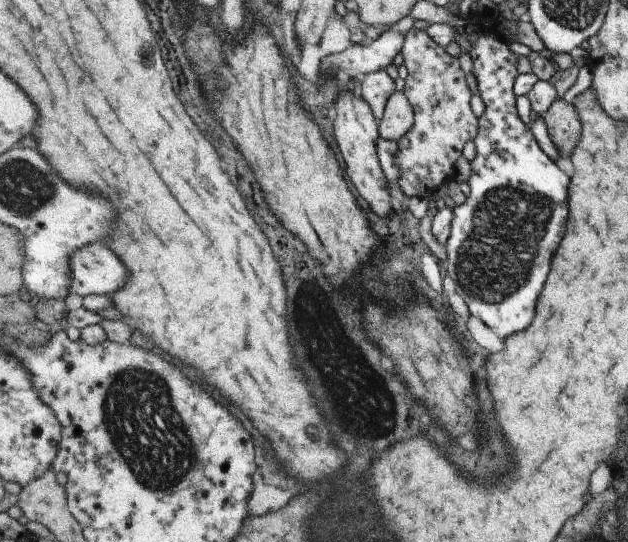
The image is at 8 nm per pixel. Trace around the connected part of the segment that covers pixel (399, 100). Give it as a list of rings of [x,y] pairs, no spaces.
[[[404,91],[396,92],[387,104],[383,119],[379,120],[380,137],[391,142],[403,140],[415,123],[411,102]]]

